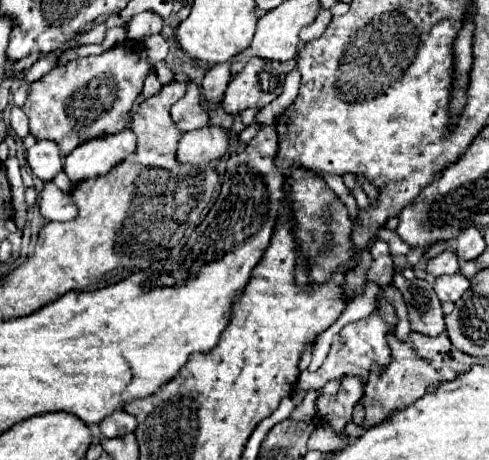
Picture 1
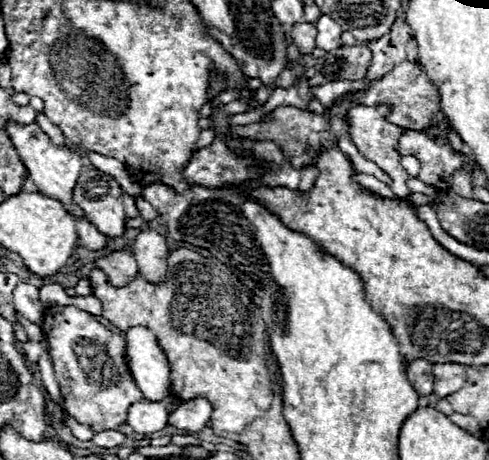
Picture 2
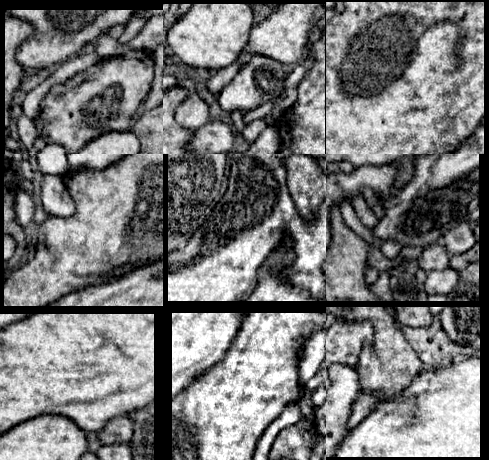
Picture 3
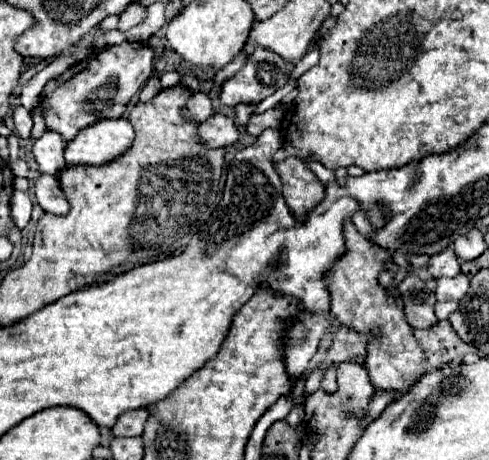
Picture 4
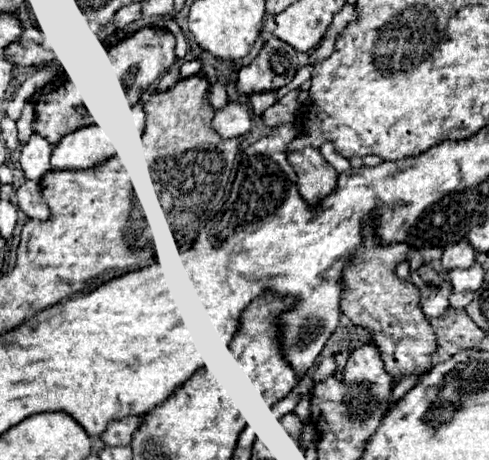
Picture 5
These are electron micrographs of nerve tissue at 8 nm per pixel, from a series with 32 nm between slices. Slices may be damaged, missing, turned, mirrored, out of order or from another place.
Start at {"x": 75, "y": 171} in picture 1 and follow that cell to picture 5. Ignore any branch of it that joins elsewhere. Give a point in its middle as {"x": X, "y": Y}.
{"x": 86, "y": 147}

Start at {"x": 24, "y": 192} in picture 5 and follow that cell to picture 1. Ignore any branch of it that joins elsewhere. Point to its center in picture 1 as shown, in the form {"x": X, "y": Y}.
{"x": 56, "y": 206}

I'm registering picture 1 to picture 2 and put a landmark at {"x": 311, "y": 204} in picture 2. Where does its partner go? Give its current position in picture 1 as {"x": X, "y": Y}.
{"x": 279, "y": 293}

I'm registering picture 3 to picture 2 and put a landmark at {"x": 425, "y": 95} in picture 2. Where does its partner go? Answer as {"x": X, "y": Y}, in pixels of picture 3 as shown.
{"x": 393, "y": 389}

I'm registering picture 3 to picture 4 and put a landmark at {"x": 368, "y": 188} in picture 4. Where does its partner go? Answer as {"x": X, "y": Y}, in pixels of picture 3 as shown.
{"x": 358, "y": 182}

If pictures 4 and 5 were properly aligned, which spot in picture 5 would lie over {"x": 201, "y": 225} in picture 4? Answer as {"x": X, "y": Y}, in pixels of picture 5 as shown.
{"x": 206, "y": 222}

